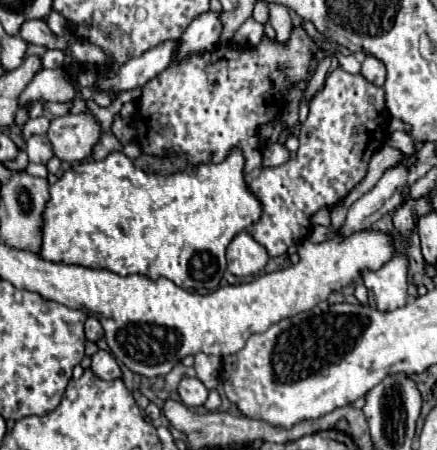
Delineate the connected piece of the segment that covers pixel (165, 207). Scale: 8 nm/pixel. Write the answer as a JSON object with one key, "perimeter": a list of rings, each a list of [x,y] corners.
{"perimeter":[[[233,148],[219,164],[189,164],[185,172],[169,176],[143,172],[123,152],[111,152],[99,162],[89,160],[73,164],[51,186],[51,200],[43,218],[43,246],[39,256],[51,262],[109,270],[119,276],[165,276],[185,290],[215,290],[225,272],[225,248],[239,232],[249,230],[261,216],[261,204],[249,190],[243,168],[245,156],[239,148]]]}

